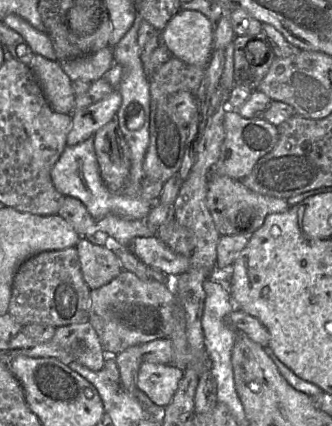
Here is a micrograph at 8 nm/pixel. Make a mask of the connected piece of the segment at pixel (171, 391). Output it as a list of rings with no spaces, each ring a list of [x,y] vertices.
[[[143,362],[137,376],[137,387],[151,401],[161,408],[166,408],[172,401],[184,370],[173,364]]]

